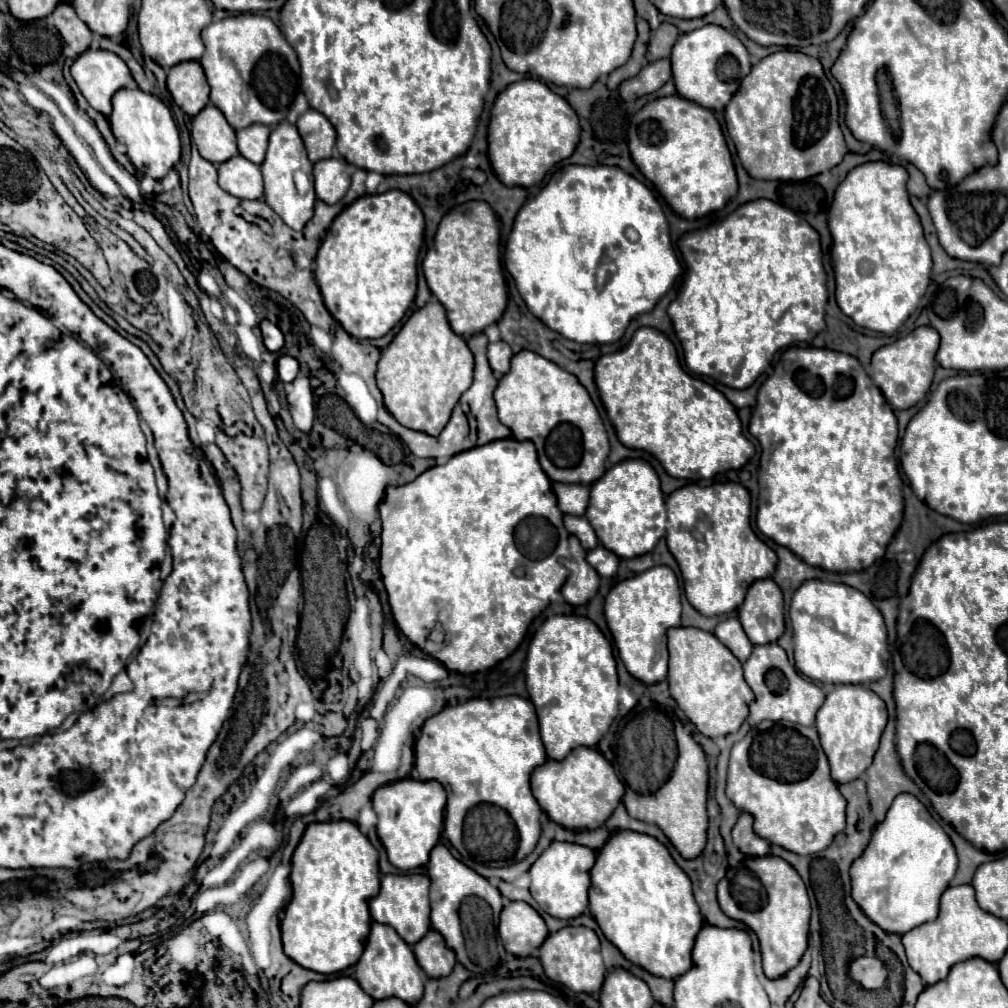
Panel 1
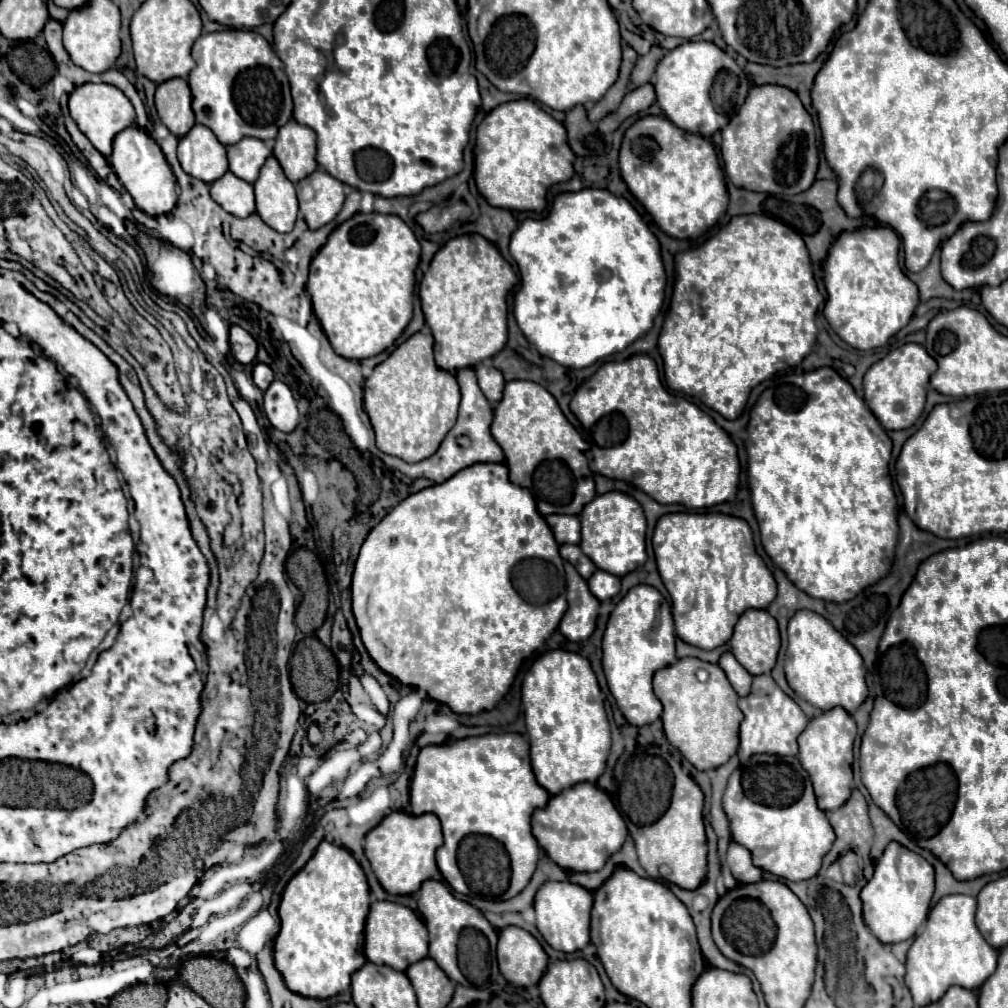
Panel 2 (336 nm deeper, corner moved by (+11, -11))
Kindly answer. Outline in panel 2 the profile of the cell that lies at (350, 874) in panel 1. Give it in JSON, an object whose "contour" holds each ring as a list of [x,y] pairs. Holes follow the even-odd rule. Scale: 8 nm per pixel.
{"contour":[[[321,843],[321,847],[307,861],[307,865],[289,881],[279,905],[281,931],[275,939],[275,967],[277,971],[281,971],[285,985],[293,993],[311,999],[329,999],[337,993],[347,991],[351,985],[351,973],[363,967],[367,961],[363,953],[363,931],[367,913],[369,885],[363,869],[347,849],[333,843]]]}

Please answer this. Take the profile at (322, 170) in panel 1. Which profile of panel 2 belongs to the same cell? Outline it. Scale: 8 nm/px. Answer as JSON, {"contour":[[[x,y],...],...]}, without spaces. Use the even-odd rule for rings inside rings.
{"contour":[[[317,169],[313,175],[301,179],[295,189],[299,211],[311,231],[317,231],[333,221],[345,201],[345,185],[323,169]]]}

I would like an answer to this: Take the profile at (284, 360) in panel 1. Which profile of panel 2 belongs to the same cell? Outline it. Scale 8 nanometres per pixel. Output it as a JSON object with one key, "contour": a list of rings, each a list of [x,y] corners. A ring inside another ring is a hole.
{"contour":[[[255,363],[251,375],[253,375],[255,385],[257,385],[261,391],[265,391],[265,387],[269,387],[269,383],[273,383],[273,379],[275,379],[271,367],[265,365],[265,363]]]}

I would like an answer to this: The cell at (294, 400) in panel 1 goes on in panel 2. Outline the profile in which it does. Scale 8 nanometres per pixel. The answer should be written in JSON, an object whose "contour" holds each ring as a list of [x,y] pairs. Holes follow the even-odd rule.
{"contour":[[[273,381],[269,389],[265,391],[265,415],[271,421],[271,425],[283,433],[291,433],[299,424],[299,411],[297,403],[293,399],[291,389],[281,383]]]}

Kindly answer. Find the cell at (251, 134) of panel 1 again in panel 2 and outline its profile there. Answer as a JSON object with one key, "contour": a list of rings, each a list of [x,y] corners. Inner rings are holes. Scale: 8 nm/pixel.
{"contour":[[[241,139],[233,147],[227,147],[229,171],[247,183],[255,183],[265,159],[271,155],[271,149],[265,147],[259,139]]]}

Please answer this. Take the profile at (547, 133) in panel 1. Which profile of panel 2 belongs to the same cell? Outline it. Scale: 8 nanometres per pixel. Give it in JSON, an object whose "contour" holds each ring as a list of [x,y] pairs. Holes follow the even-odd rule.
{"contour":[[[531,99],[509,101],[495,107],[477,127],[475,143],[475,183],[479,193],[487,199],[489,205],[509,209],[509,211],[535,211],[541,213],[547,207],[547,191],[561,181],[573,177],[573,151],[567,145],[565,127],[555,121],[549,113],[537,107]]]}

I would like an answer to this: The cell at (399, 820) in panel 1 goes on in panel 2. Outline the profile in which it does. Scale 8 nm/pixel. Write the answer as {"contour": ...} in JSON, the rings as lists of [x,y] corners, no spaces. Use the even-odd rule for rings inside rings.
{"contour":[[[395,811],[387,815],[375,829],[365,837],[365,855],[377,875],[381,887],[391,895],[413,895],[419,891],[421,883],[437,875],[435,851],[441,847],[441,823],[435,815],[407,815]]]}

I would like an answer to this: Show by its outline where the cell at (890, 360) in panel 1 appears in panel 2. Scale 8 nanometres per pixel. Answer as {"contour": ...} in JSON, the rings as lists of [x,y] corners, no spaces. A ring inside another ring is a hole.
{"contour":[[[907,343],[895,351],[891,351],[887,357],[871,365],[871,369],[865,373],[863,389],[865,389],[865,403],[873,411],[873,415],[879,419],[879,423],[887,431],[899,431],[909,429],[923,413],[925,407],[925,395],[929,389],[929,377],[937,371],[935,359],[917,343]]]}

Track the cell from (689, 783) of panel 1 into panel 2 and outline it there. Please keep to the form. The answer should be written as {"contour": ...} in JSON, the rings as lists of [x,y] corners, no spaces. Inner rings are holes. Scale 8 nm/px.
{"contour":[[[671,753],[663,757],[667,759],[675,775],[673,797],[671,797],[669,809],[653,825],[637,827],[633,823],[627,823],[627,827],[629,827],[631,837],[635,839],[639,863],[647,871],[649,877],[667,879],[681,889],[693,891],[703,883],[707,875],[707,837],[705,837],[705,827],[703,827],[703,793],[697,787],[697,783],[691,779],[691,775],[681,769],[681,763],[671,757]]]}

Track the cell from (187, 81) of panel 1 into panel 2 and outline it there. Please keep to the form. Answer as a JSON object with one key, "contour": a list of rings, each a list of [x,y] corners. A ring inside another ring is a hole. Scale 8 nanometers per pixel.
{"contour":[[[169,79],[157,85],[155,107],[159,119],[175,137],[183,137],[195,125],[191,111],[191,91],[185,79]]]}

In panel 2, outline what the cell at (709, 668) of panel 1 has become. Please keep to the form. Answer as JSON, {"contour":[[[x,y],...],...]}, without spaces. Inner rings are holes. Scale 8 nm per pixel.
{"contour":[[[693,657],[679,659],[677,663],[661,669],[653,677],[653,691],[657,699],[663,703],[663,731],[667,741],[687,757],[699,771],[715,769],[727,763],[739,749],[739,723],[743,719],[737,699],[739,695],[733,691],[725,673],[719,665],[711,665]],[[705,669],[709,673],[709,681],[701,683],[697,679],[697,671]]]}

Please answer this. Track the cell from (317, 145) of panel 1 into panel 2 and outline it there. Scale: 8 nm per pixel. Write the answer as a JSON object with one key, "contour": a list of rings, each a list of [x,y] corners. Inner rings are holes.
{"contour":[[[295,119],[285,123],[277,133],[273,157],[279,161],[285,177],[291,183],[305,179],[305,175],[317,169],[315,161],[315,131],[301,127]]]}

